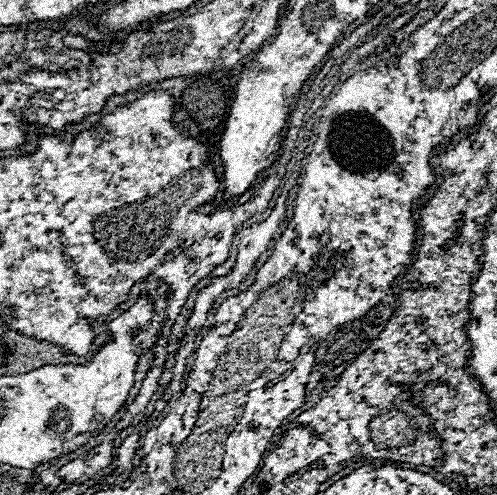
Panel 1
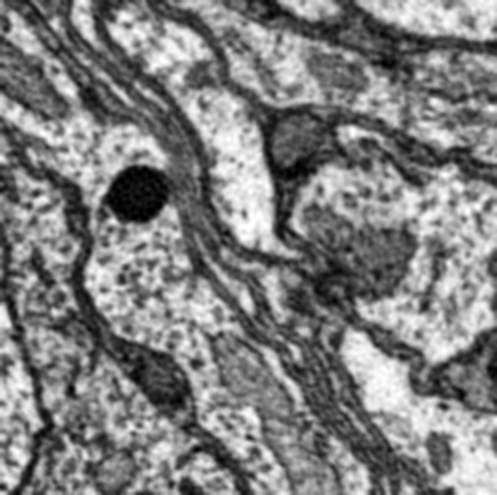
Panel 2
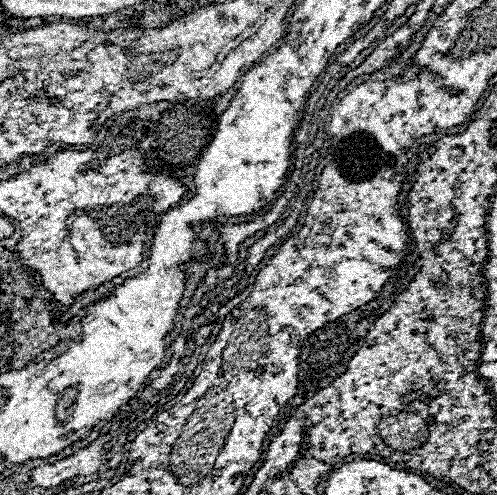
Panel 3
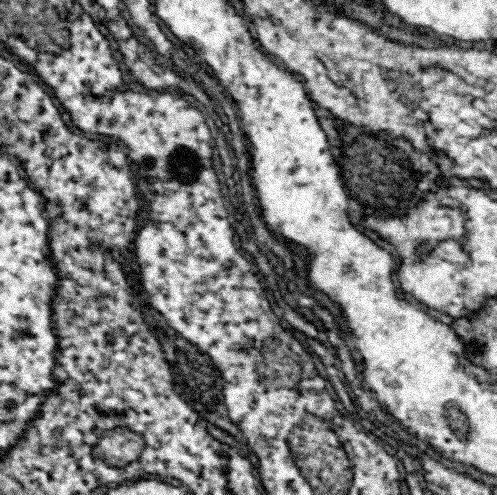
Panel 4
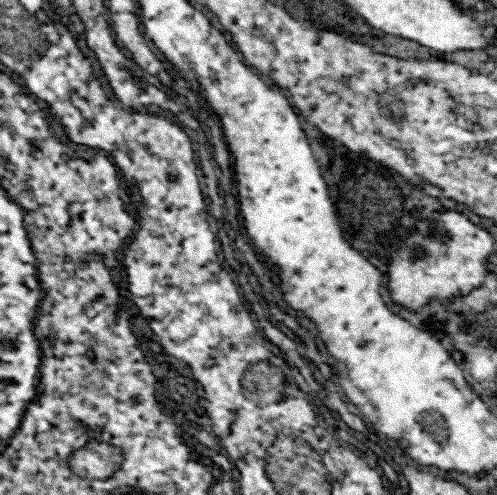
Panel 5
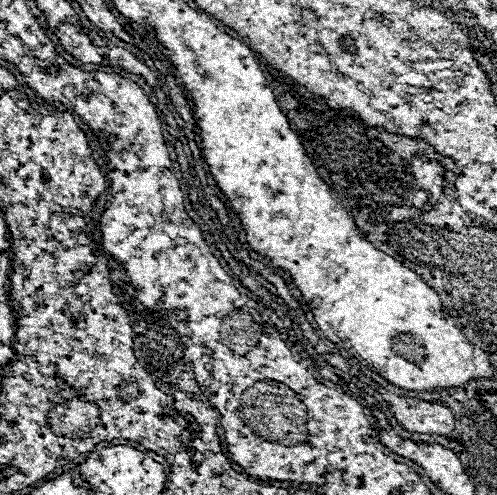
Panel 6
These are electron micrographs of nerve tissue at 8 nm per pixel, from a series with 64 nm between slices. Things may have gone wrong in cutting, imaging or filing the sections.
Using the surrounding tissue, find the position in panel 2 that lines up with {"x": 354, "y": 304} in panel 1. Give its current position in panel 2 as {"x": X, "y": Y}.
{"x": 139, "y": 332}

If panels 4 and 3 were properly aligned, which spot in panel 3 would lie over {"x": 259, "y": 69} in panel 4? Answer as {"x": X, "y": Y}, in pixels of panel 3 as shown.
{"x": 284, "y": 61}

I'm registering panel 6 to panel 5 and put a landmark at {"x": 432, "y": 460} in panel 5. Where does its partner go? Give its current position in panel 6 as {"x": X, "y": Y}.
{"x": 415, "y": 391}

